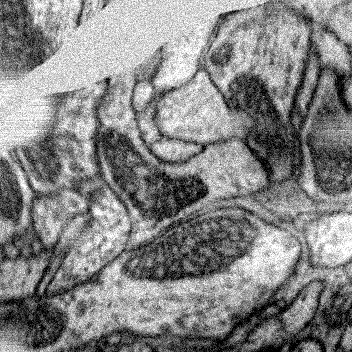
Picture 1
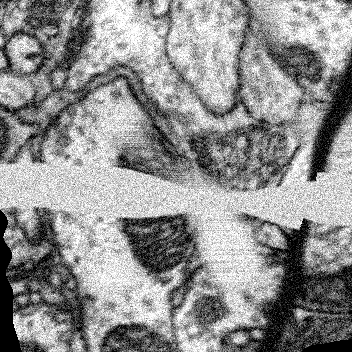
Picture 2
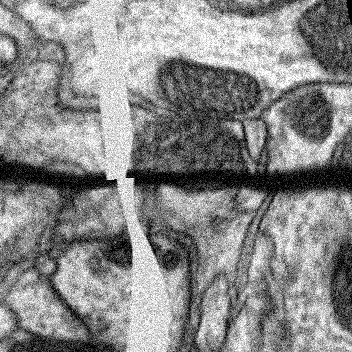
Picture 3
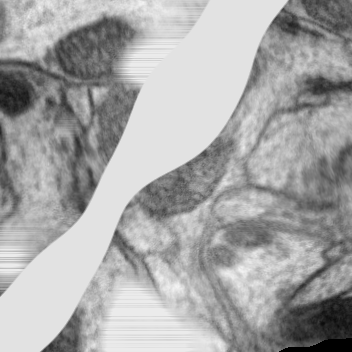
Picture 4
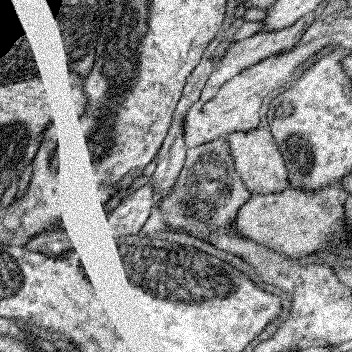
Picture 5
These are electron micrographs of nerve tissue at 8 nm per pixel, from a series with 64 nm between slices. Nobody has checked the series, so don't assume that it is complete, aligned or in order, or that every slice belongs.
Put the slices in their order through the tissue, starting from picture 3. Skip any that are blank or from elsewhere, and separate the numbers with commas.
3, 4, 2, 5, 1

